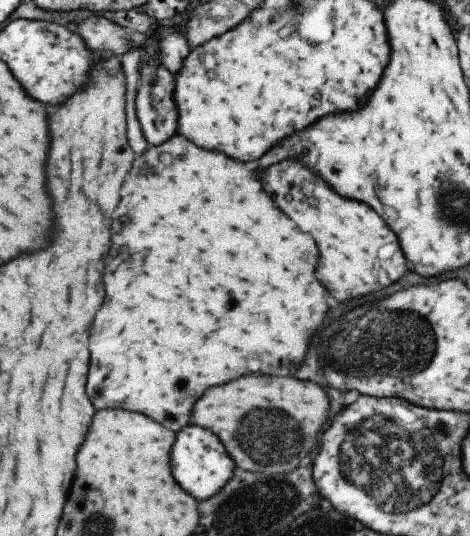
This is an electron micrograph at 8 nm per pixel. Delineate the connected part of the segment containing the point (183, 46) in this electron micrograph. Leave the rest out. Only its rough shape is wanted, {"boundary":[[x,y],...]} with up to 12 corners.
{"boundary":[[173,27],[159,35],[157,63],[172,76],[191,48]]}

